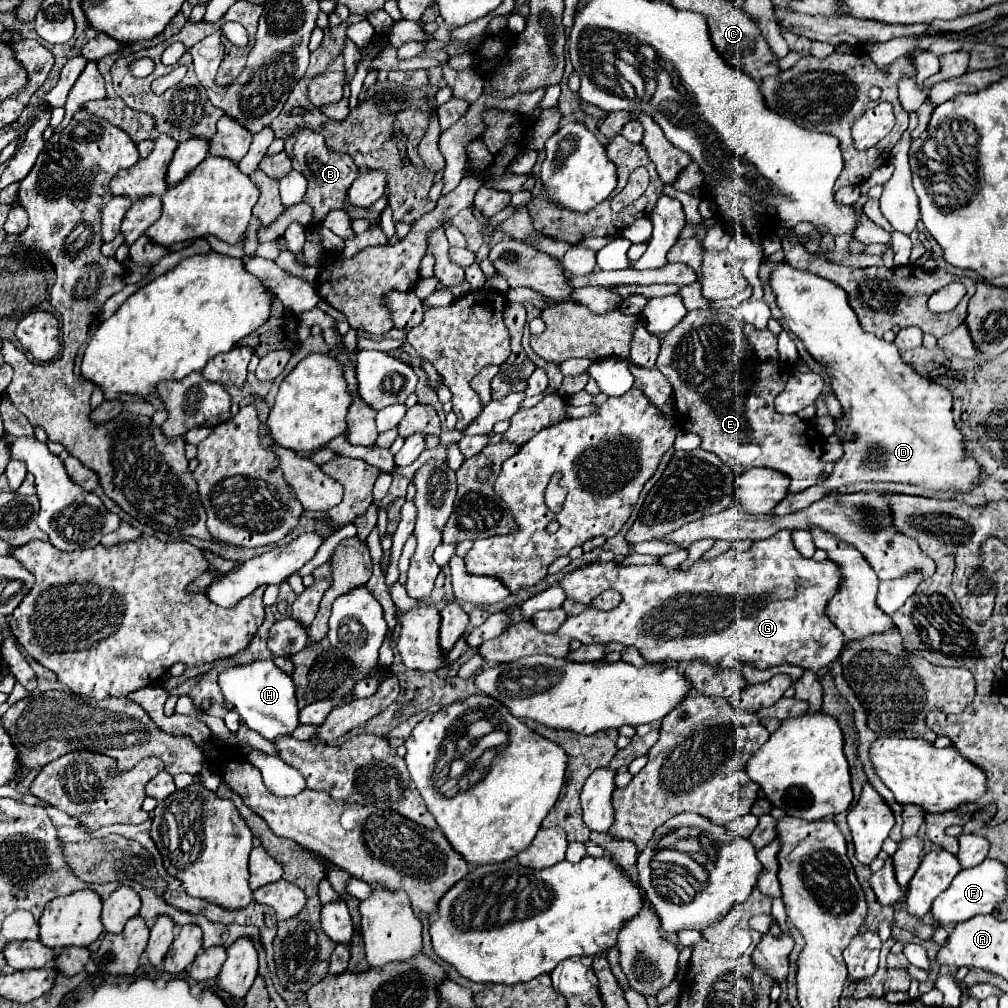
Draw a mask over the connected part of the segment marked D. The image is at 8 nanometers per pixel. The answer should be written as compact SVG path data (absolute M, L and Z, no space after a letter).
M779 264L771 274L771 288L777 294L777 304L783 312L785 326L805 344L807 352L821 366L825 366L829 374L833 394L843 408L843 416L835 420L835 434L841 440L845 452L835 462L835 470L827 482L813 486L803 494L787 496L783 502L779 502L779 506L775 506L773 516L783 516L807 508L823 498L823 490L835 490L853 482L903 482L933 492L971 492L979 486L981 464L971 458L967 440L955 426L951 412L953 396L943 384L919 376L909 364L903 362L895 344L889 344L875 334L863 332L855 312L847 302L847 294L843 294L843 290L839 290L839 286L835 286L831 280L819 278L811 272L795 270L789 264Z

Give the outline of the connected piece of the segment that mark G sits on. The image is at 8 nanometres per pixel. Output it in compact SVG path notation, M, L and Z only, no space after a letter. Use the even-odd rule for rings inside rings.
M779 530L771 538L753 542L747 552L735 552L729 548L721 556L701 562L697 560L693 568L687 572L677 568L667 568L661 564L649 564L649 566L615 566L615 562L607 564L589 564L585 568L577 568L559 582L559 586L565 590L567 598L573 598L577 602L587 604L587 608L577 614L569 616L559 632L555 634L543 634L530 621L522 621L519 624L511 624L503 634L499 634L493 640L483 642L479 646L479 654L485 660L491 662L511 662L519 660L523 656L531 654L549 654L549 656L567 656L569 654L569 642L575 638L581 644L607 644L607 642L621 642L625 646L633 646L639 650L639 654L645 658L645 662L693 662L701 660L717 668L735 668L741 666L755 666L757 670L767 670L771 666L779 666L781 656L801 656L803 660L795 660L803 670L817 672L821 668L831 666L843 646L845 638L843 632L827 618L823 616L823 608L827 604L827 598L835 594L839 588L839 568L831 564L829 560L815 562L811 558L803 558L791 540L791 530ZM615 588L623 600L613 610L597 610L589 604L593 598L597 598L603 590ZM807 656L813 658L813 666Z

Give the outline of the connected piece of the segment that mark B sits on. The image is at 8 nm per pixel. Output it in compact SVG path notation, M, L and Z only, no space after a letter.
M297 128L295 134L291 134L287 140L285 140L285 152L287 156L291 158L293 162L293 168L303 172L309 180L309 190L307 190L307 198L305 202L311 204L311 208L315 210L315 218L313 218L313 224L311 226L317 226L325 220L327 212L329 210L335 210L335 208L343 208L343 202L345 202L345 196L347 196L347 190L351 186L351 182L357 178L359 170L357 166L351 162L349 154L339 154L339 152L331 152L327 146L325 146L325 140L319 132L313 132L309 128Z

